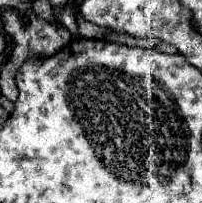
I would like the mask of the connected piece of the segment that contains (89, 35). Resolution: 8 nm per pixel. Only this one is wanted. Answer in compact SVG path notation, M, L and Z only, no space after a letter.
M77 17L77 19L79 19L79 33L85 39L103 39L103 35L109 33L109 29L99 29L97 25L91 25L89 21L83 21L83 17Z

